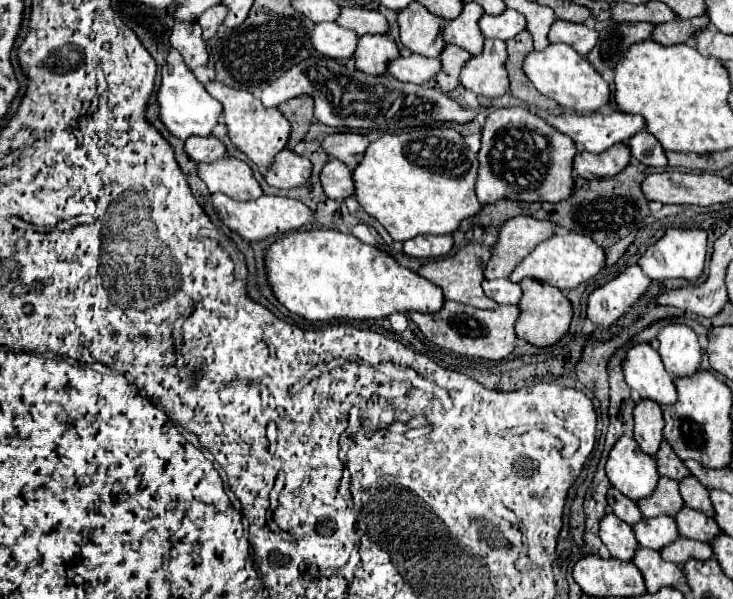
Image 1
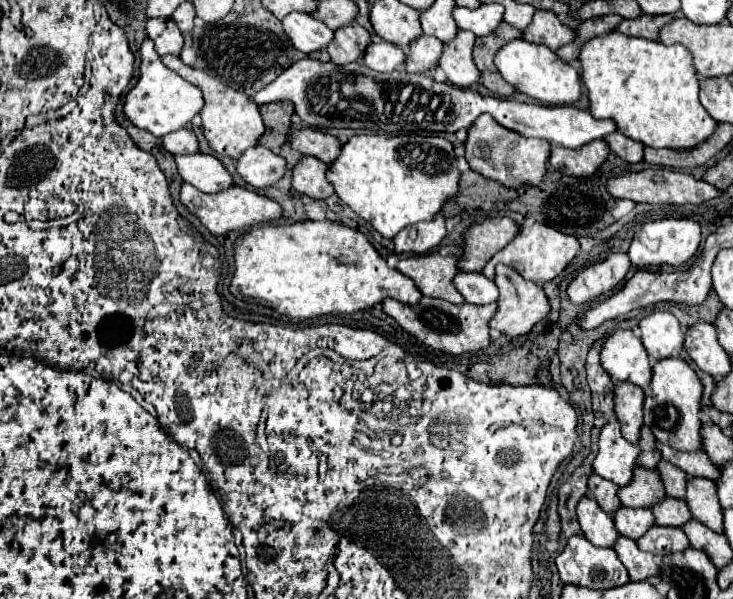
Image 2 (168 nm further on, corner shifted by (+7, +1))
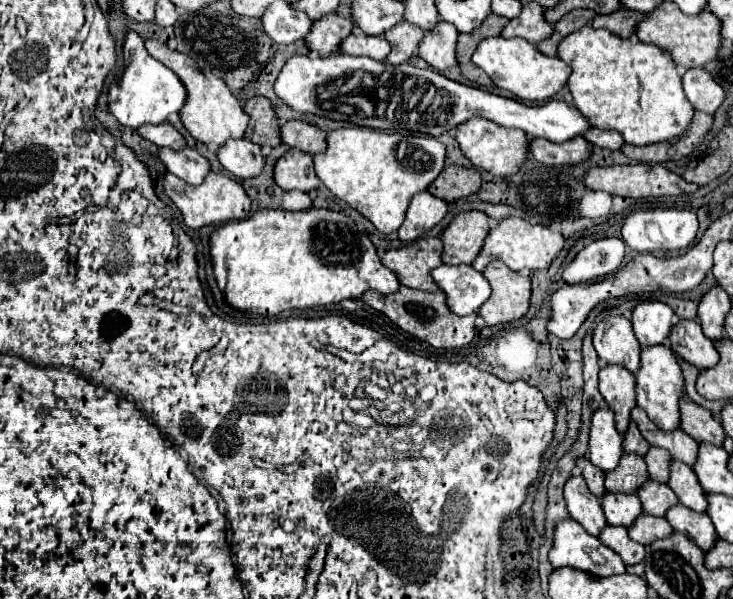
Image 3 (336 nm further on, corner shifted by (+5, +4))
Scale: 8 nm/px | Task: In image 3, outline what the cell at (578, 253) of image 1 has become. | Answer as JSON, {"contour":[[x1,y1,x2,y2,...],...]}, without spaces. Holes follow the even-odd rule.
{"contour":[[508,217,500,223,492,225,488,231,488,237,484,239,484,245,480,249,480,255,474,259,472,267,476,271,484,269,490,261,500,259,514,271,536,271,536,269,548,269,554,257,564,247,564,237,556,231,550,231,544,225,530,225,528,221,520,217]]}

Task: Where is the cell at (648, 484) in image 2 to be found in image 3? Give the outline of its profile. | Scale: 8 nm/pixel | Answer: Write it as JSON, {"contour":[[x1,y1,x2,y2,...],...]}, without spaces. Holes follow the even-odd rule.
{"contour":[[624,453,624,457,620,457,620,465,604,473,604,485,612,493,636,493,646,479,646,463,636,453]]}

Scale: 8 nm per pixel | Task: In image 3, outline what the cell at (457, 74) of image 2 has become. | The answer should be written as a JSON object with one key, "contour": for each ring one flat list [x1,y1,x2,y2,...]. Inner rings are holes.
{"contour":[[438,21,434,29,424,33,424,41,418,45,418,57,422,57,436,71,446,71,456,61,456,37,458,31,446,21]]}

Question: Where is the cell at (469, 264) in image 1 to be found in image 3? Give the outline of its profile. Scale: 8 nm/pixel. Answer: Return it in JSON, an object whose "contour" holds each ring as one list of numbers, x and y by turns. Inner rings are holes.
{"contour":[[420,237,400,249,388,249,380,261,396,273,400,285,420,291,438,291,430,269,442,263,440,255,442,241,438,237]]}

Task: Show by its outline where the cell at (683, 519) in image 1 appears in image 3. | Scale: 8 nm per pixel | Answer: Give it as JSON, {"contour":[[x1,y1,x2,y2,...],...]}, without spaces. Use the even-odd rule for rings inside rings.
{"contour":[[652,479,644,481,644,485,638,489,636,495,642,501,642,511,648,515,656,515,656,517,664,517,666,509,678,503,674,491,668,485,656,483]]}

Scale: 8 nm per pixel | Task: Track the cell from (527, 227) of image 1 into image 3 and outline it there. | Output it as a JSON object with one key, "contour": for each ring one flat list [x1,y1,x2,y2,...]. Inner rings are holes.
{"contour":[[464,211,458,213,448,227,442,231,444,253,442,261,450,265,472,263,482,249,484,237,488,235,488,215,482,211]]}

